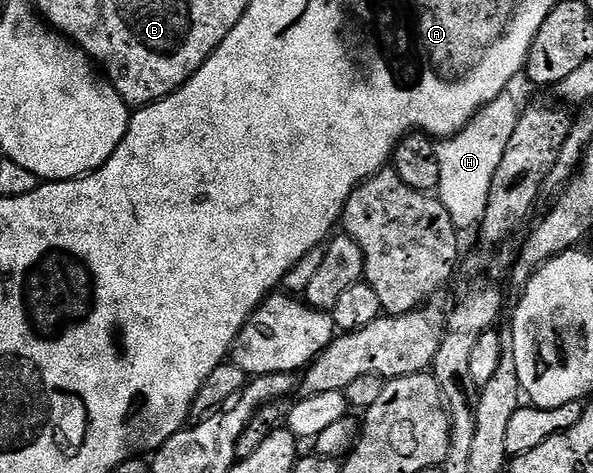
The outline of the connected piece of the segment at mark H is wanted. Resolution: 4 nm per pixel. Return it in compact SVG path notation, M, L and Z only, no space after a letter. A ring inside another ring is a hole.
M511 91L503 92L494 102L480 108L461 131L450 137L443 137L435 143L434 150L440 169L436 197L450 214L457 231L475 229L485 214L490 182L493 181L494 173L502 162L510 137L517 129L517 118L521 114L520 105L518 106L512 95Z

